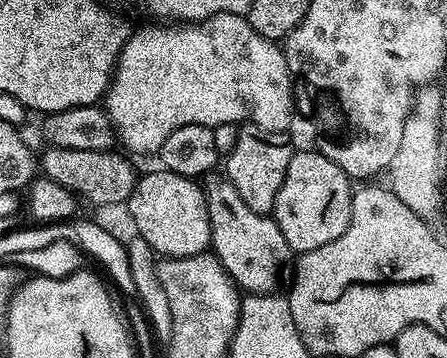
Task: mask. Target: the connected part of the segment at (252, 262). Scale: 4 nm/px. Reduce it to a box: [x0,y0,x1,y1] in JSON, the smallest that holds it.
[206,180,292,294]

